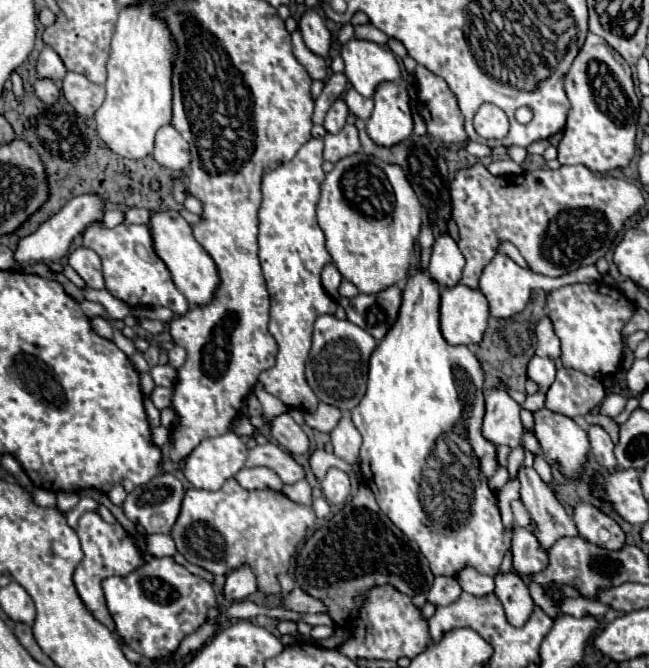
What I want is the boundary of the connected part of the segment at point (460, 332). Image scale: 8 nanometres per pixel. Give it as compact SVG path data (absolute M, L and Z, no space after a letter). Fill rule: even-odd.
M456 283L456 287L442 287L440 289L440 329L444 339L450 345L472 345L480 343L482 335L488 327L488 299L484 299L484 293L480 289L464 287L462 283Z

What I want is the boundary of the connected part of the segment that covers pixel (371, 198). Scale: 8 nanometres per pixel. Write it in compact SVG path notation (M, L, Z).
M364 151L344 157L334 165L334 169L322 181L320 199L316 207L318 225L326 235L326 249L334 265L346 281L354 283L362 293L368 295L396 285L408 277L412 265L410 251L417 242L422 223L420 211L420 201L416 199L416 193L412 191L408 179L404 179L404 171L400 171L400 167L396 167L394 163L384 163L382 159L366 155Z

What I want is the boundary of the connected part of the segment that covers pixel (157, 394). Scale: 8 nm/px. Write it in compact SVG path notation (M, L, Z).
M154 387L150 399L156 405L156 409L170 407L170 403L172 403L172 389L168 389L168 387Z

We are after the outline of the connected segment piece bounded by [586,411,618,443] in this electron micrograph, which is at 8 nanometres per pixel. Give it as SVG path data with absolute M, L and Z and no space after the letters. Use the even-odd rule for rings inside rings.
M590 413L590 415L586 415L586 421L588 423L596 423L596 425L602 425L608 433L610 433L610 437L612 437L612 441L616 443L616 439L618 439L618 423L612 419L612 417L608 417L608 415L602 415L602 413Z

